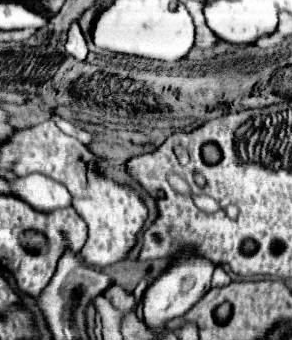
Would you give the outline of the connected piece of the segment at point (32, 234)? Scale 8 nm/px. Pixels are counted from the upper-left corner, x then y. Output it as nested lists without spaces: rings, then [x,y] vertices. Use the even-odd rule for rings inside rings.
[[[27,230],[27,232],[23,234],[23,246],[25,246],[25,250],[29,250],[31,254],[45,250],[45,246],[47,246],[47,244],[49,244],[49,240],[47,240],[47,238],[45,238],[45,234],[41,234],[41,232]]]

